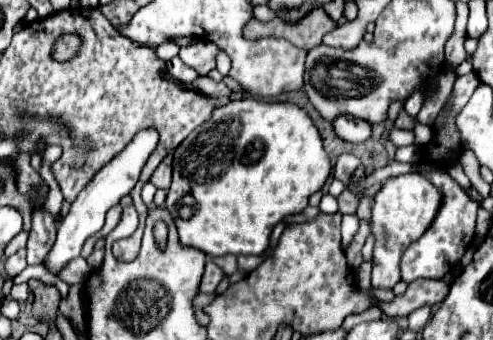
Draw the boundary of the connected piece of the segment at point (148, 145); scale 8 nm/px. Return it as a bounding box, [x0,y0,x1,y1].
[46,128,158,274]

